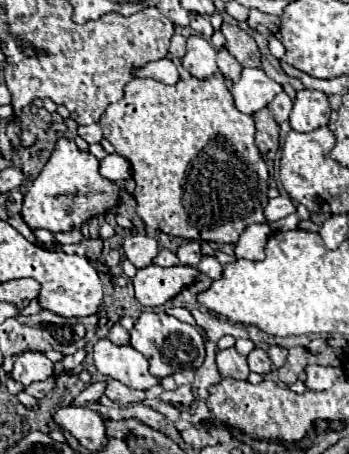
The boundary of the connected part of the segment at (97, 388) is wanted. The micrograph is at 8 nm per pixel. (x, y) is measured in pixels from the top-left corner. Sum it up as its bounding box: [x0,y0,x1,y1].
[72,383,106,407]

